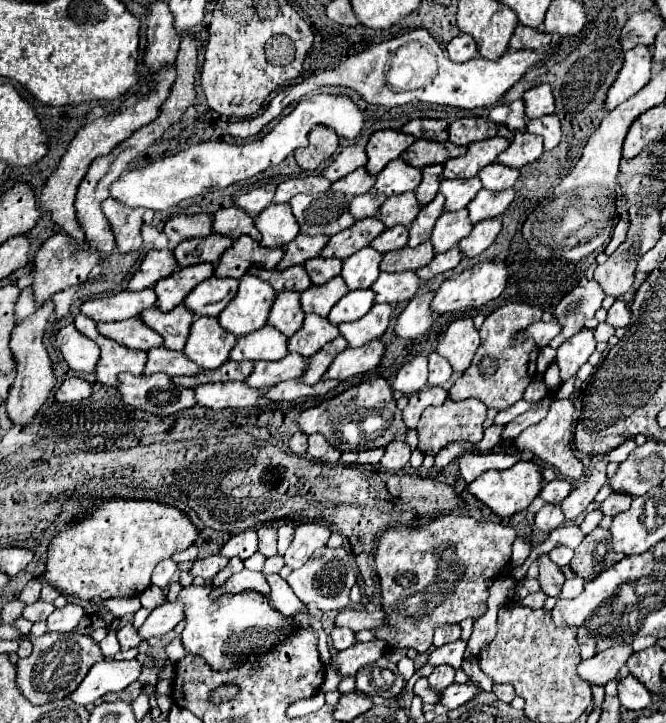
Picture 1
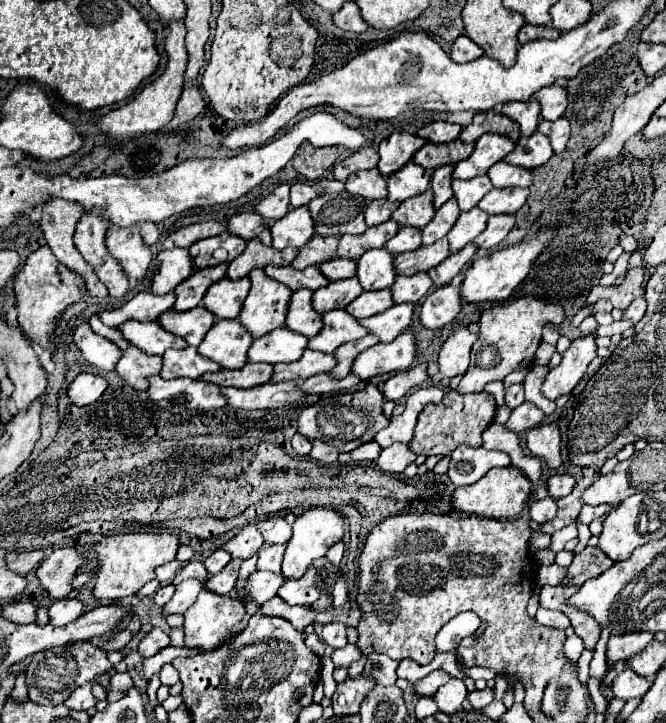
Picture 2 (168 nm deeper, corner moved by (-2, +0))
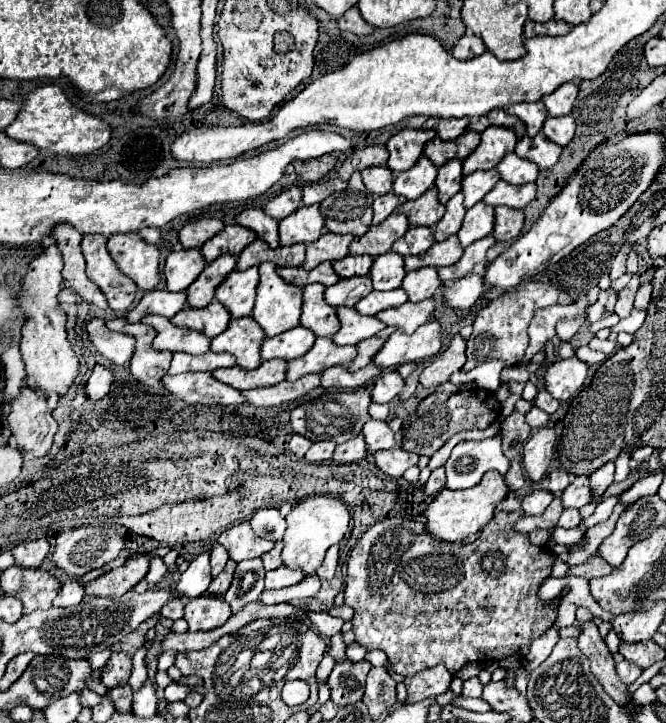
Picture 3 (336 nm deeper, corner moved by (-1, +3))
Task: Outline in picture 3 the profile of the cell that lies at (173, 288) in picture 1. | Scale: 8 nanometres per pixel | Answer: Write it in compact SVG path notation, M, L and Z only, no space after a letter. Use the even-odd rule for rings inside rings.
M223 254L213 264L207 264L205 270L199 274L197 282L193 282L193 286L189 286L189 290L187 290L189 306L193 306L193 308L209 306L211 300L215 298L217 286L229 276L229 272L235 268L235 264L237 264L237 258L231 254Z

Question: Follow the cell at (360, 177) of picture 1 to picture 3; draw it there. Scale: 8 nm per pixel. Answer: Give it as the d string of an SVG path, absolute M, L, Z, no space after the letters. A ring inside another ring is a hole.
M379 166L377 168L365 168L361 174L363 174L363 182L365 182L365 186L367 186L367 190L371 194L381 196L385 192L391 192L395 174L387 166L381 166L381 168Z

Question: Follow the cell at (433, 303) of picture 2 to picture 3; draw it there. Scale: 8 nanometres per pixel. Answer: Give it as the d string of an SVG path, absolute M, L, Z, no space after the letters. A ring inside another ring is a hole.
M467 274L461 280L455 280L453 286L447 288L443 300L447 302L447 306L455 310L467 310L485 294L487 294L487 288L483 284L483 278L477 274Z

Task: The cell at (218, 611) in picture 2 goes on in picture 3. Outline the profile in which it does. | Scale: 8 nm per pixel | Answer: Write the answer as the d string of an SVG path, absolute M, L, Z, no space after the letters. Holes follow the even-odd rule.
M199 596L189 600L185 606L185 620L191 632L207 632L219 628L229 620L231 614L233 612L223 598Z

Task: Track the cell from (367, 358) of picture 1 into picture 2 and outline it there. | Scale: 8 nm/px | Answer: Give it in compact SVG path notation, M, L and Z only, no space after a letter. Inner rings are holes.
M410 331L398 335L390 343L378 343L364 349L352 363L352 373L358 379L370 379L380 373L406 371L416 355L414 335Z

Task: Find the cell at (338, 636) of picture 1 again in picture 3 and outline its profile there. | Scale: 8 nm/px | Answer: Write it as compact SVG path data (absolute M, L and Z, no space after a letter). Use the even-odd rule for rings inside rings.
M311 612L309 614L309 620L315 626L315 630L321 636L325 636L325 638L331 638L333 634L341 632L341 626L343 626L343 620L341 618L333 618L327 612Z

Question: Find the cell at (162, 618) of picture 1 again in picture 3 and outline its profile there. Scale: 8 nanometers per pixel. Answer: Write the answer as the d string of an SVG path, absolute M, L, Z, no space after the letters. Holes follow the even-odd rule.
M211 550L201 552L189 564L189 568L181 574L181 578L177 582L177 590L181 590L181 594L185 594L185 598L195 598L195 596L201 596L207 592L207 588L211 584L209 554L211 554Z

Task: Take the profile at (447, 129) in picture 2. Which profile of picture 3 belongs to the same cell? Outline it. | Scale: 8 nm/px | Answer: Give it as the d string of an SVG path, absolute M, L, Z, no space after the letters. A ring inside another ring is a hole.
M441 118L437 124L437 136L443 140L459 138L469 126L469 118Z

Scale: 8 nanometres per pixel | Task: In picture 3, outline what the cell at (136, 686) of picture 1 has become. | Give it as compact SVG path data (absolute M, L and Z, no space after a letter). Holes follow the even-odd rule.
M111 652L103 672L101 672L101 682L107 686L107 688L115 688L115 686L121 686L129 680L129 674L131 674L131 654L125 654L125 652Z

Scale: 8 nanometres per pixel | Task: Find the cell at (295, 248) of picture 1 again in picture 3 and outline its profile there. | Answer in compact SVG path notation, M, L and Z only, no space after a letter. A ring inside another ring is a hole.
M325 232L317 242L309 244L307 246L307 260L303 264L305 270L313 270L315 266L319 266L321 262L329 260L329 262L335 262L335 260L341 260L349 254L349 244L353 242L353 234L331 234L331 232Z

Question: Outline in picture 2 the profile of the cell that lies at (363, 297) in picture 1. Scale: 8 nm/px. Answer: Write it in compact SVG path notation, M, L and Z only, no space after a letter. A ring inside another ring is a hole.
M388 289L384 291L364 291L360 297L356 297L348 307L346 313L350 313L354 319L364 319L376 313L386 311L392 303L392 295Z

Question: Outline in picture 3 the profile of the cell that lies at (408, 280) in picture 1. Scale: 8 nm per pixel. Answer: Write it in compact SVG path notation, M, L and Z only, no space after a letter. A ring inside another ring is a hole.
M423 268L423 270L407 272L401 284L401 288L407 290L411 302L423 302L431 298L439 286L441 286L441 280L437 274L437 268Z

